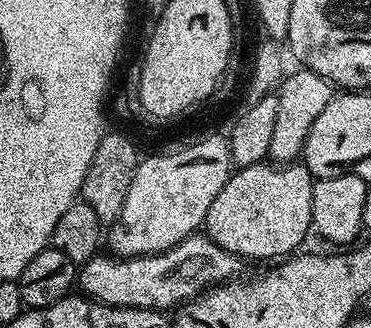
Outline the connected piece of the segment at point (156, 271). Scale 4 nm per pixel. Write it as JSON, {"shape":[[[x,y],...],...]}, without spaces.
{"shape":[[[195,234],[184,238],[166,252],[157,252],[155,256],[93,256],[87,264],[81,265],[76,280],[80,285],[81,295],[100,304],[121,308],[174,310],[205,292],[207,288],[225,284],[231,278],[237,277],[238,264],[239,257],[216,246],[216,242],[212,242],[209,236]]]}

